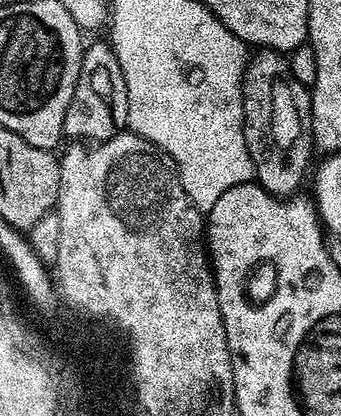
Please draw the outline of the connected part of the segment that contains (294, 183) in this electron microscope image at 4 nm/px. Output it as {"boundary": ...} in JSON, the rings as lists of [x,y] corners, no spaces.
{"boundary":[[[260,49],[251,54],[244,72],[242,99],[246,151],[250,151],[250,159],[256,168],[255,184],[281,199],[299,194],[304,176],[305,181],[309,176],[314,154],[312,94],[309,86],[294,79],[285,54],[275,49]]]}

